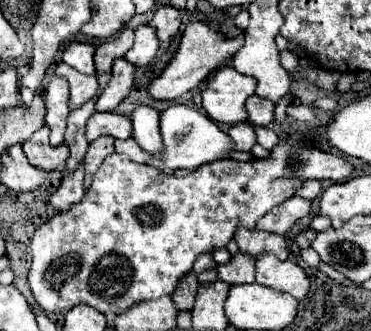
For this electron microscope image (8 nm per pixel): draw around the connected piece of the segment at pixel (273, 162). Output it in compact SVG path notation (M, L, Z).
M292 135L276 145L268 159L254 159L248 163L218 159L184 177L172 177L156 167L138 165L126 155L112 153L96 171L84 199L76 203L72 211L64 211L64 215L56 213L48 223L36 229L30 241L32 267L28 271L32 295L38 307L48 315L66 313L80 303L86 303L104 315L120 315L136 303L172 295L178 281L192 271L194 261L202 253L226 249L238 227L254 229L262 215L290 199L302 181L346 181L352 169L352 163L344 157L324 153L316 149L310 139L302 139L300 135Z

